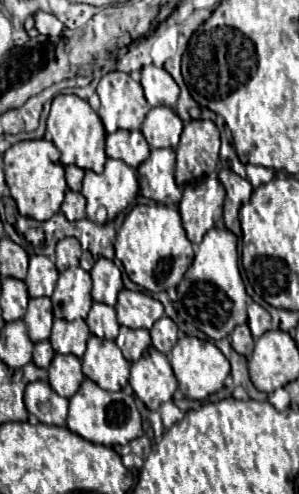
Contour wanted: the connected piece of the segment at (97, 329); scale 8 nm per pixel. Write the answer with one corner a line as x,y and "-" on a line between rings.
92,303
92,309
86,317
86,323
94,335
104,337
104,339
116,339
118,327
120,327
116,321
114,307
110,307
106,303

